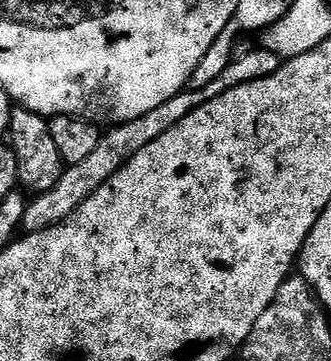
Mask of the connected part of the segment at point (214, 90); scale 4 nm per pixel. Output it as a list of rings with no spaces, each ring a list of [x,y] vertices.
[[[258,46],[258,51],[249,51],[246,55],[238,54],[233,63],[227,65],[227,69],[223,69],[223,73],[219,73],[219,77],[215,77],[215,81],[211,81],[211,85],[180,91],[175,97],[171,97],[171,101],[163,101],[163,105],[159,105],[159,109],[151,109],[151,113],[147,113],[143,117],[135,117],[135,121],[110,126],[102,134],[99,146],[90,156],[79,161],[79,165],[66,166],[55,189],[36,196],[26,206],[24,230],[26,232],[42,231],[59,225],[67,217],[71,217],[71,213],[75,213],[79,209],[79,205],[83,205],[83,201],[87,201],[87,197],[91,197],[91,193],[95,193],[95,189],[99,189],[108,179],[115,177],[115,173],[119,173],[119,169],[123,169],[127,165],[127,161],[131,161],[131,157],[135,157],[135,153],[139,153],[139,149],[151,145],[151,141],[155,141],[155,137],[163,137],[163,133],[167,133],[167,129],[175,129],[175,125],[179,125],[179,121],[183,121],[183,117],[187,117],[187,113],[195,113],[195,109],[199,109],[199,105],[203,105],[207,101],[215,101],[215,97],[227,93],[227,89],[235,89],[239,85],[247,85],[251,81],[271,77],[271,73],[275,73],[281,68],[282,62],[278,55],[268,51],[265,46]]]

